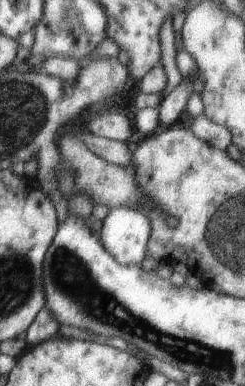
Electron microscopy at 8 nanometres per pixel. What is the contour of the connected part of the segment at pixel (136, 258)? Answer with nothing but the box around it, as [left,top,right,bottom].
[99,206,149,266]

